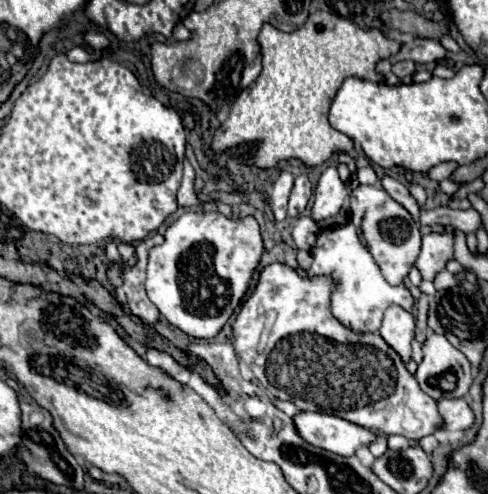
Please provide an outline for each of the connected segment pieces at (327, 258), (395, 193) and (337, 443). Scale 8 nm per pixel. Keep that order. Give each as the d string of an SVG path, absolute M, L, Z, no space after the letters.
M352 222L334 228L324 228L318 234L316 246L312 248L310 254L312 254L312 266L308 270L308 276L332 278L336 290L330 296L330 312L332 316L336 316L336 320L340 320L340 324L344 324L352 332L378 332L382 314L392 304L404 308L406 312L412 312L414 308L412 294L406 290L406 286L402 284L390 286L384 280L378 264L374 262L368 248L362 244L358 230Z
M386 176L386 178L382 178L382 186L384 186L384 190L386 190L396 202L400 202L400 204L418 220L418 216L420 216L420 206L418 206L418 202L412 198L412 194L408 192L408 188L406 188L402 182Z
M302 412L294 418L294 424L304 440L340 456L352 456L358 448L370 446L378 438L374 430L360 428L332 414Z

